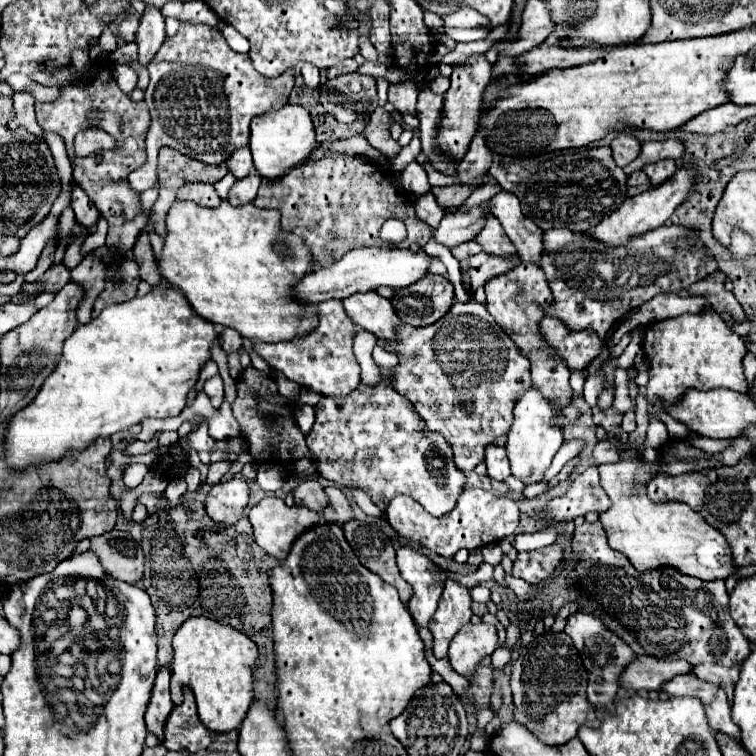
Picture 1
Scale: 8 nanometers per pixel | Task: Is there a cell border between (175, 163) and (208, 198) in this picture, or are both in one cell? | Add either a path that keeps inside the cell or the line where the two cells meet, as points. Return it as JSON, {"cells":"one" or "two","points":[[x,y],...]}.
{"cells":"two","points":[[178,200],[178,190],[187,183],[203,182],[214,185]]}

